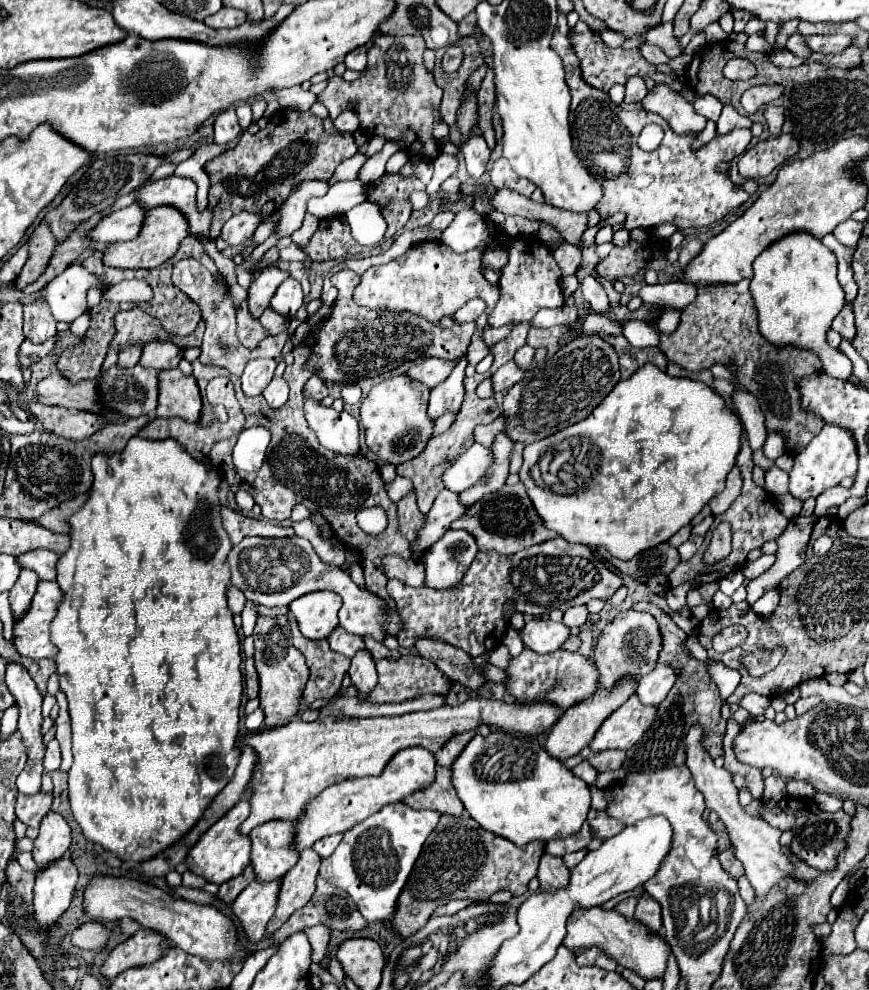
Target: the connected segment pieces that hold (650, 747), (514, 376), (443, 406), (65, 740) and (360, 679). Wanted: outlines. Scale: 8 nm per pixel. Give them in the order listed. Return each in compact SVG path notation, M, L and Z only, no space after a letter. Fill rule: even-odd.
M638 601L634 603L632 609L638 611L648 611L654 615L654 619L660 625L660 633L662 633L662 653L660 653L660 661L662 663L670 663L674 667L680 669L680 677L674 683L674 687L670 689L668 697L660 703L658 709L658 717L652 723L652 727L646 731L646 735L626 751L626 767L630 771L658 771L662 767L672 767L672 765L682 765L686 755L684 755L684 739L686 739L686 731L690 729L690 725L698 723L704 727L706 737L704 737L704 747L712 757L722 755L722 739L726 733L726 719L720 715L720 693L714 685L714 681L710 679L706 665L702 661L696 661L688 649L684 649L686 645L686 633L674 623L674 619L664 613L660 607L656 607L654 603L648 601Z
M508 361L506 365L502 365L494 375L492 375L492 381L494 381L494 391L506 391L510 389L514 383L522 381L524 377L524 371L518 369L518 365L514 361Z
M466 357L460 359L460 363L454 367L454 371L450 373L450 377L436 385L430 391L430 405L428 405L428 413L432 419L442 417L444 413L458 413L464 401L464 387L462 387L462 379L464 379L464 369L466 369Z
M60 691L56 693L58 699L58 719L56 719L56 739L60 743L62 749L62 771L68 771L72 765L72 741L70 741L70 717L68 717L68 709L66 709L66 695L62 695Z
M362 649L362 653L356 653L352 657L350 679L352 679L352 685L356 685L360 693L368 693L370 689L374 689L378 673L376 673L376 665L368 649Z

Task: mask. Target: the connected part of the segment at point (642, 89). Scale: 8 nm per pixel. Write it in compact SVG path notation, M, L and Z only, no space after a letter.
M630 77L630 81L626 83L626 97L624 97L624 103L630 105L630 103L640 103L648 93L648 87L646 83L642 81L642 77Z

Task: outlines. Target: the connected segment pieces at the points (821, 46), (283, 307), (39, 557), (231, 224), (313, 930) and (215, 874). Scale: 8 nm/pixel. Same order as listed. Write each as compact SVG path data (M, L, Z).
M802 35L804 37L804 43L812 49L812 51L818 51L818 53L838 53L842 51L844 47L848 47L852 43L852 37L848 35Z
M288 277L286 281L282 281L270 301L270 307L274 311L278 311L280 315L284 315L286 319L292 319L302 305L304 305L302 285L294 277Z
M36 549L36 551L30 551L30 553L20 555L18 561L20 561L22 567L36 571L40 579L56 581L56 563L58 563L58 555L56 555L54 551Z
M238 213L234 217L230 217L224 227L222 227L222 233L220 237L230 245L230 247L236 247L236 245L242 245L246 239L252 237L254 229L262 223L262 215L254 215L254 213Z
M314 925L314 927L308 927L304 933L312 945L312 961L322 961L326 949L328 949L330 929L326 929L324 925Z
M250 791L244 793L244 797L200 837L200 841L192 847L192 851L186 857L186 865L190 871L202 875L204 879L208 879L210 883L216 883L216 885L220 885L244 871L244 867L250 863L250 837L240 833L240 825L248 817L248 811L250 811L248 801L250 801Z

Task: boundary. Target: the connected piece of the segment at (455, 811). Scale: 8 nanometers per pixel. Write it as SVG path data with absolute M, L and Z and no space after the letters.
M438 767L436 781L430 787L406 797L404 803L408 803L414 809L434 809L440 815L462 815L464 813L464 805L458 799L454 785L450 783L450 769L446 767Z

